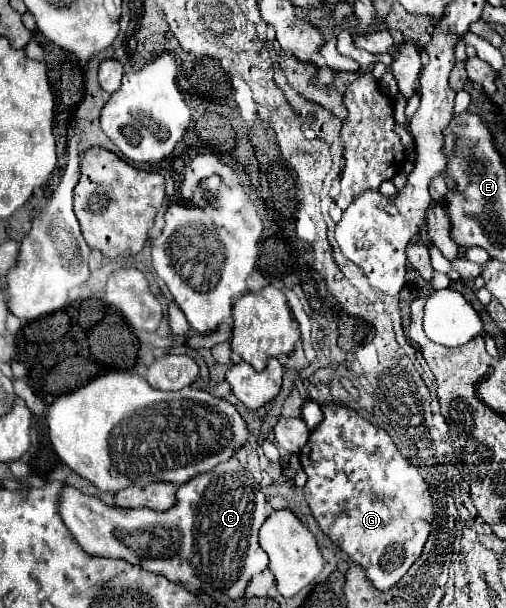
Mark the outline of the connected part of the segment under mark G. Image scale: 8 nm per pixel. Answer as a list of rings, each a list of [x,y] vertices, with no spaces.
[[[325,405],[321,409],[325,419],[321,425],[317,425],[315,431],[311,431],[307,445],[299,453],[303,471],[307,473],[307,483],[303,487],[305,499],[323,533],[365,569],[367,579],[375,589],[387,591],[419,559],[423,545],[431,533],[435,509],[429,485],[419,475],[415,465],[411,465],[399,453],[393,439],[381,427],[371,425],[357,411],[343,405]]]

